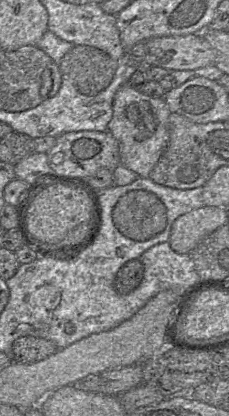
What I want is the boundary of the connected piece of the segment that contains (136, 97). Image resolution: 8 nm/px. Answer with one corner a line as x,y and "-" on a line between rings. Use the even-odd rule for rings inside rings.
126,83
116,92
113,99
113,116
108,131
120,145
121,165
134,171
140,178
149,178
169,143
169,116
171,112
164,98
153,98
143,94
137,87

